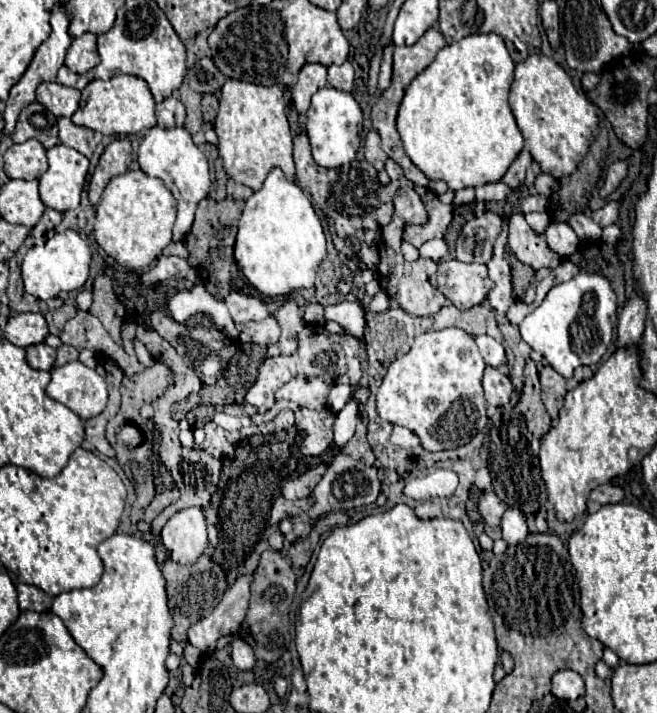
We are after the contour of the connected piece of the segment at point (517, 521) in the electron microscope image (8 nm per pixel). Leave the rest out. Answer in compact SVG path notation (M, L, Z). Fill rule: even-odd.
M507 510L503 520L501 520L501 530L503 530L503 540L509 546L523 542L525 536L529 534L527 522L525 522L525 516L521 514L521 510Z

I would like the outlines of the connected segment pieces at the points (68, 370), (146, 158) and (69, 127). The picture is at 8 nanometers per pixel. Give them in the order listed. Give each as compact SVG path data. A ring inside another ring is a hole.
M79 360L51 370L47 396L65 404L81 420L99 416L107 404L105 380Z
M153 126L147 132L147 136L143 138L141 146L139 146L137 162L147 176L163 180L167 190L175 196L175 200L177 200L177 220L175 220L175 226L173 226L173 242L181 242L185 238L185 234L191 230L197 204L209 194L209 188L211 188L209 164L207 164L205 154L193 144L191 134L185 128L165 130L165 128Z
M59 118L59 140L61 140L61 144L65 144L69 148L79 150L87 158L93 156L93 150L97 146L95 132L89 128L75 126L71 122L71 118Z

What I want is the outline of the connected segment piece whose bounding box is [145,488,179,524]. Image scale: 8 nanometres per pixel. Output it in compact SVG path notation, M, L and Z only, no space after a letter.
M173 488L173 490L165 490L165 492L161 492L161 494L157 494L155 498L153 498L153 502L145 508L145 522L149 524L163 508L167 508L171 502L175 502L179 498L179 490L177 488Z

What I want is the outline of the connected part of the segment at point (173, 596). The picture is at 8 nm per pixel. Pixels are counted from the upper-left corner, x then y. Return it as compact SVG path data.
M201 556L193 566L177 566L171 560L165 560L161 564L163 578L167 582L167 596L169 596L169 612L173 616L173 628L171 628L171 638L177 642L185 642L185 634L193 622L197 622L203 614L209 614L221 596L227 590L227 574L225 570L215 564L209 556Z

